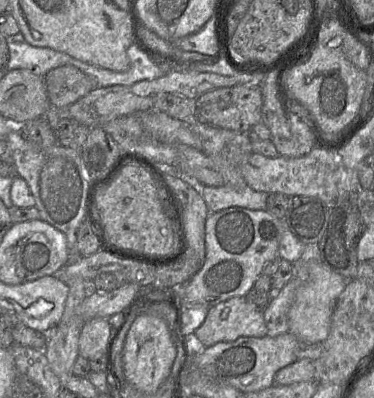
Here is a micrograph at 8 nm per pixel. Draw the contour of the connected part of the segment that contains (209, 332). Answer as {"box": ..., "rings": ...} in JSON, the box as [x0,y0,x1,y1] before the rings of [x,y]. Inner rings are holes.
{"box":[194,296,267,347],"rings":[[[241,296],[209,307],[203,324],[194,334],[203,346],[210,347],[240,337],[262,338],[267,332],[263,311]]]}

